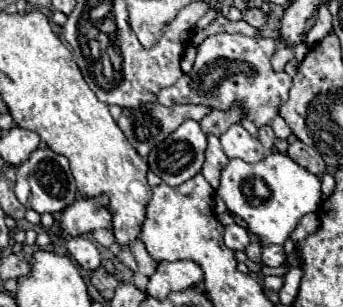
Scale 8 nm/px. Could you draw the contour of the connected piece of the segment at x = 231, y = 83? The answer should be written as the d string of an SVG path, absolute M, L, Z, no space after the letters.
M214 34L208 36L200 46L198 46L198 56L196 56L196 86L194 86L194 72L184 74L176 84L162 88L158 92L156 102L162 106L174 106L174 104L206 104L210 108L218 110L228 110L232 106L244 106L246 108L246 118L250 118L256 126L266 126L270 120L278 114L278 106L288 98L288 90L292 86L292 80L286 72L272 72L270 68L270 58L276 52L276 40L274 38L250 38L244 34Z

